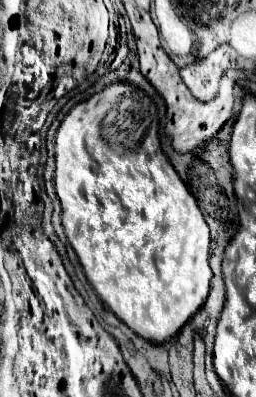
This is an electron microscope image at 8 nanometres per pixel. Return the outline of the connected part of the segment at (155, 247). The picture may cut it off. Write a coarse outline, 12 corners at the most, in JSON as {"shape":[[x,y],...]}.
{"shape":[[113,82],[57,130],[89,284],[161,344],[203,306],[209,228],[157,108]]}

